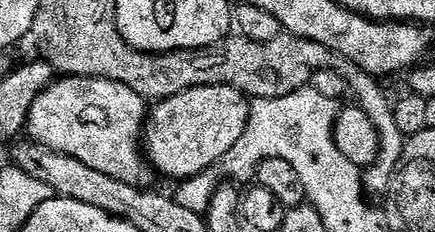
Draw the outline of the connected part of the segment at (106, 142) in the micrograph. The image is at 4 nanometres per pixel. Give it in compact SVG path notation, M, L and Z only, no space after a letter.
M64 76L53 79L43 92L37 93L28 112L26 132L35 143L78 158L78 162L86 162L98 174L148 186L154 172L142 151L145 119L146 101L134 90L93 76Z

